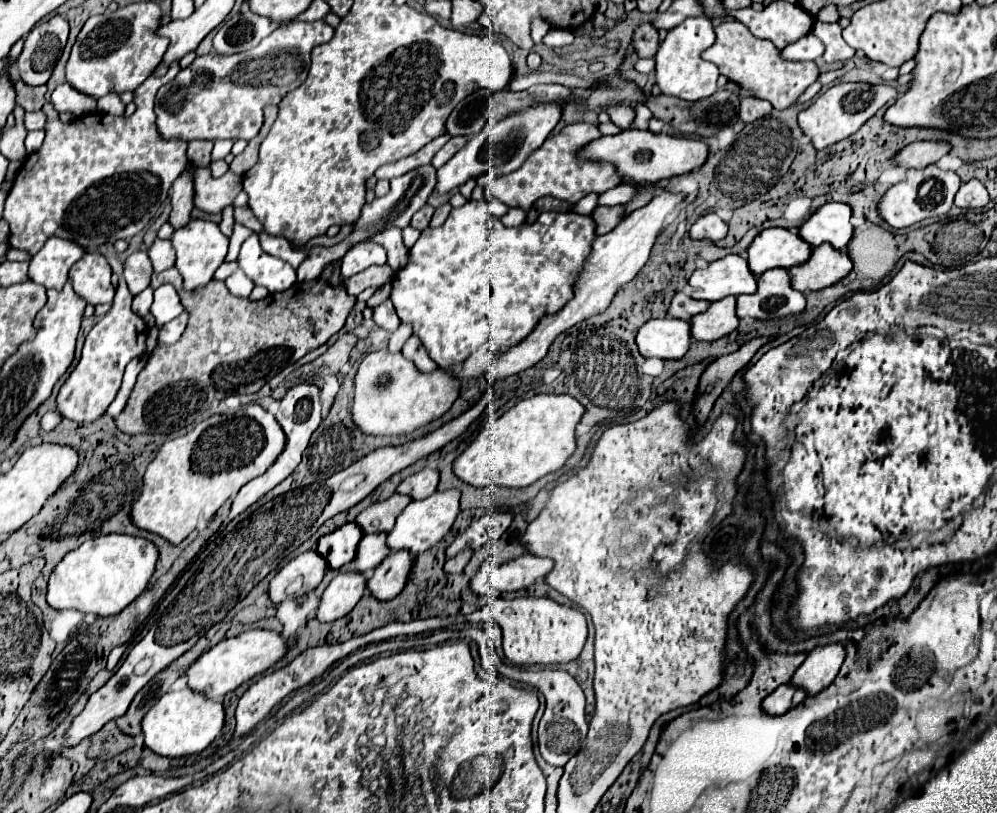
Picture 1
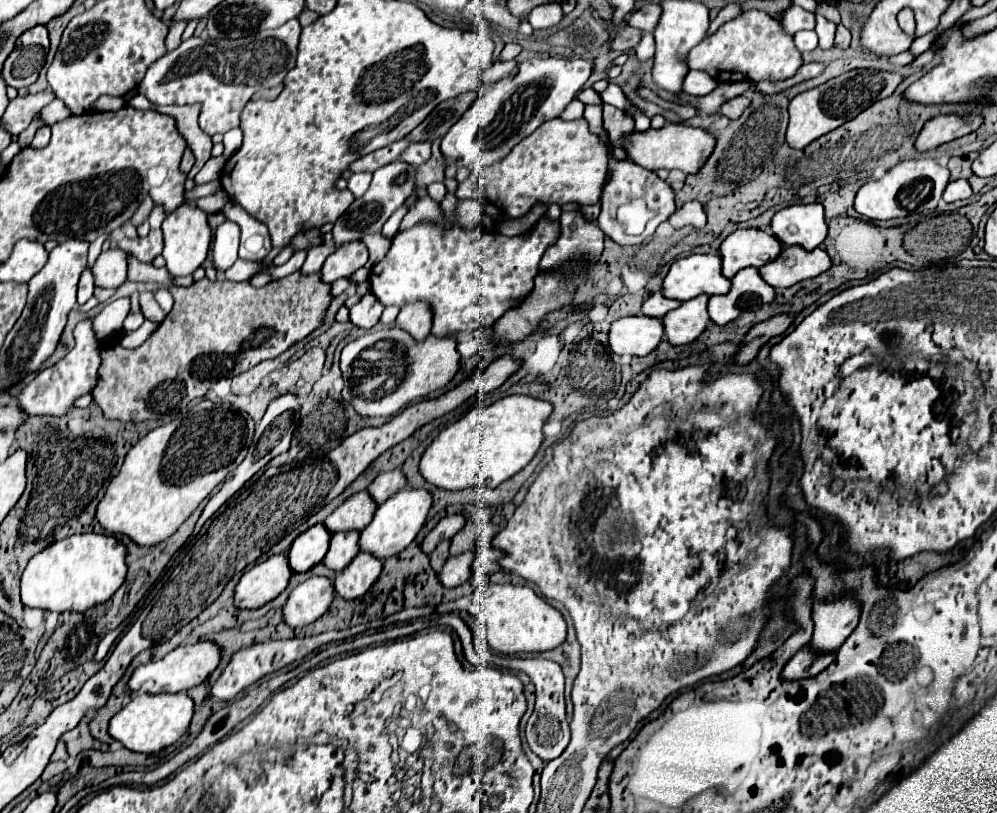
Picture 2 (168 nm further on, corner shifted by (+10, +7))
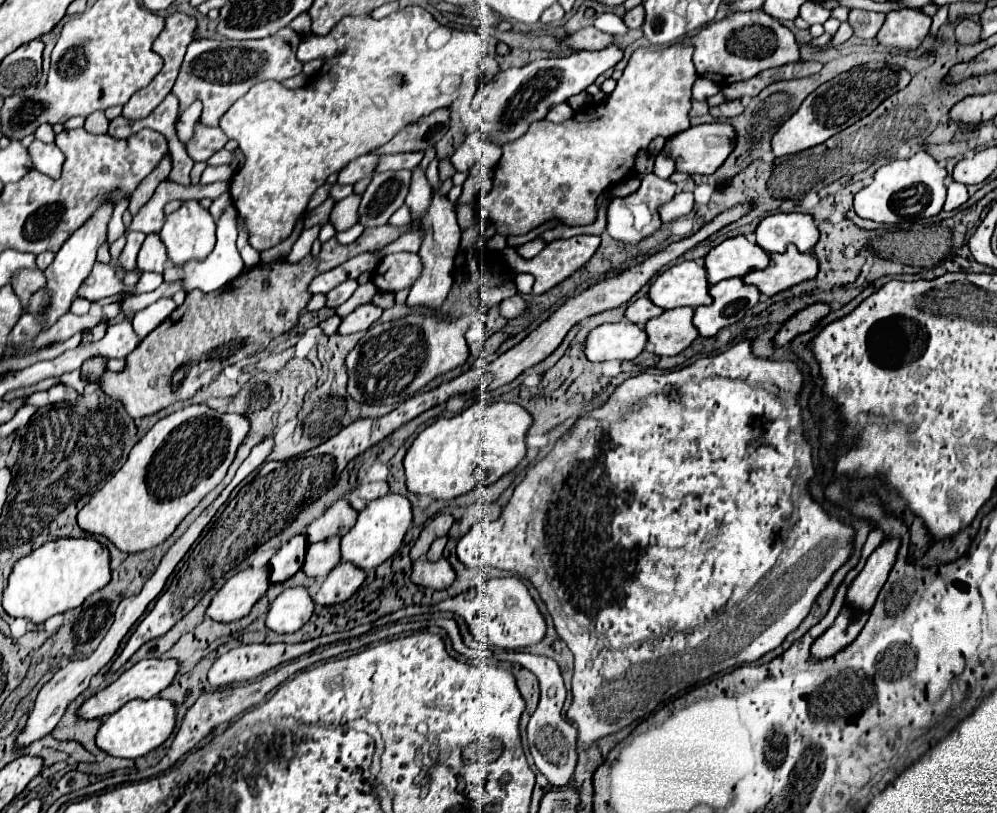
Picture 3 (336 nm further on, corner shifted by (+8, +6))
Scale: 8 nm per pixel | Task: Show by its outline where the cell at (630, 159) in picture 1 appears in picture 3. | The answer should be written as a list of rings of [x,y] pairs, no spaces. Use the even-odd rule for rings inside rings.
[[[709,123],[709,125],[697,125],[689,127],[687,131],[667,139],[665,149],[671,151],[671,157],[677,163],[677,171],[687,175],[711,175],[717,171],[727,155],[731,155],[735,147],[735,129],[727,123]]]

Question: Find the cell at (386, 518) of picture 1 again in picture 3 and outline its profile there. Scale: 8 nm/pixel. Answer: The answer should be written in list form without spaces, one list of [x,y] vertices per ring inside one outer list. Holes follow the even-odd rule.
[[[339,499],[321,517],[309,523],[305,539],[307,543],[315,543],[331,535],[343,537],[355,525],[355,517],[357,517],[357,511],[347,503],[347,499]]]

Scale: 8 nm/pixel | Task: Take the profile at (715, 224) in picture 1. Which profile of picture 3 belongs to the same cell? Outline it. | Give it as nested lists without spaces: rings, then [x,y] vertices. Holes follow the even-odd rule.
[[[679,191],[669,203],[659,207],[659,217],[663,219],[663,223],[671,223],[673,219],[689,215],[691,211],[693,211],[693,193]]]

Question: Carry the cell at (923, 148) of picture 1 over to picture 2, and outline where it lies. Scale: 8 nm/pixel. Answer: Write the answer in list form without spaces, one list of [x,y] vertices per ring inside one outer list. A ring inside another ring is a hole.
[[[937,116],[923,126],[923,130],[919,132],[919,136],[915,140],[915,148],[919,152],[933,150],[945,142],[951,142],[955,138],[961,138],[961,136],[977,130],[979,124],[981,124],[979,116],[969,116],[969,118]]]

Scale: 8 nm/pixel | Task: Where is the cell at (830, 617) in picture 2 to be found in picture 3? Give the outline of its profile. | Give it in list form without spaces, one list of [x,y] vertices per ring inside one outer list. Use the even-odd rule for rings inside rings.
[[[887,537],[867,559],[867,565],[857,575],[847,591],[847,603],[851,603],[859,611],[869,611],[887,581],[889,571],[895,565],[897,551],[901,547],[901,539]]]

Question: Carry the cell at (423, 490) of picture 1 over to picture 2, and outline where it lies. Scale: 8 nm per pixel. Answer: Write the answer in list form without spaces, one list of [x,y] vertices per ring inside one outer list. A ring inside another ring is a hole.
[[[397,468],[397,470],[391,470],[391,472],[379,474],[379,476],[373,480],[373,484],[369,486],[369,494],[373,496],[373,500],[375,500],[377,504],[381,504],[381,502],[385,502],[385,498],[393,496],[397,490],[405,488],[407,484],[409,484],[409,482],[407,482],[407,476],[403,474],[401,468]]]

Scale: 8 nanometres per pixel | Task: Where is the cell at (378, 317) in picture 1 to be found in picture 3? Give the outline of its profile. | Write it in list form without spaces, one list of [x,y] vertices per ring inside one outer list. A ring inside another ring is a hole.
[[[371,303],[361,305],[361,307],[357,307],[351,315],[347,315],[347,317],[341,321],[337,333],[339,333],[339,335],[351,335],[351,333],[367,331],[367,329],[381,317],[381,313],[383,313],[383,309],[379,309],[379,307],[371,305]]]

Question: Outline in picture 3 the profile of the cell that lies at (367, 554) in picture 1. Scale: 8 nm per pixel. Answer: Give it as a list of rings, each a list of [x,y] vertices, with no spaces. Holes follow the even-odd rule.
[[[331,537],[307,547],[307,559],[301,571],[307,577],[325,577],[339,563],[339,537]]]

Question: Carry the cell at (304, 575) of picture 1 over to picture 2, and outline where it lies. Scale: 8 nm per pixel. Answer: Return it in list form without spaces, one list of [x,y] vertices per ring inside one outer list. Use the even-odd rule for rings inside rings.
[[[275,554],[269,560],[255,564],[241,576],[235,588],[235,606],[253,610],[271,602],[273,596],[279,596],[287,588],[289,578],[287,554]]]

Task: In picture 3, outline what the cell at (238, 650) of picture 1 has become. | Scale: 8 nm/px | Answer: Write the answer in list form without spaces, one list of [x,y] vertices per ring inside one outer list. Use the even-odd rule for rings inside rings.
[[[145,659],[145,661],[139,661],[129,671],[121,673],[111,685],[107,685],[99,693],[91,695],[89,699],[85,699],[81,703],[81,707],[77,709],[77,713],[79,713],[77,717],[83,719],[83,721],[97,719],[97,717],[105,717],[105,715],[115,713],[119,707],[123,707],[131,699],[143,699],[143,701],[147,701],[151,697],[157,697],[165,687],[171,685],[173,677],[177,675],[177,669],[179,669],[179,663],[175,659]]]

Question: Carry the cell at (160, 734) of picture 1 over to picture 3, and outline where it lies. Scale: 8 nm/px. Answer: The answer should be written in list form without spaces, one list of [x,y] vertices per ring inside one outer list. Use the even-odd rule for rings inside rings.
[[[153,697],[149,701],[133,699],[125,703],[119,711],[105,717],[103,725],[97,731],[95,743],[107,755],[113,755],[113,757],[131,755],[125,759],[137,759],[147,755],[151,749],[159,747],[161,743],[165,743],[167,737],[173,733],[173,729],[175,729],[175,703],[159,697]]]

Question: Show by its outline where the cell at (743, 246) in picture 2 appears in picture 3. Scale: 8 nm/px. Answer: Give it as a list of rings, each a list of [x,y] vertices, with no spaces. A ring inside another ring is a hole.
[[[743,235],[725,239],[721,245],[713,247],[705,255],[707,279],[711,285],[731,277],[743,277],[751,269],[765,269],[767,265],[769,265],[769,253],[757,247],[755,243],[747,241]],[[717,275],[731,275],[731,277],[717,277]]]

